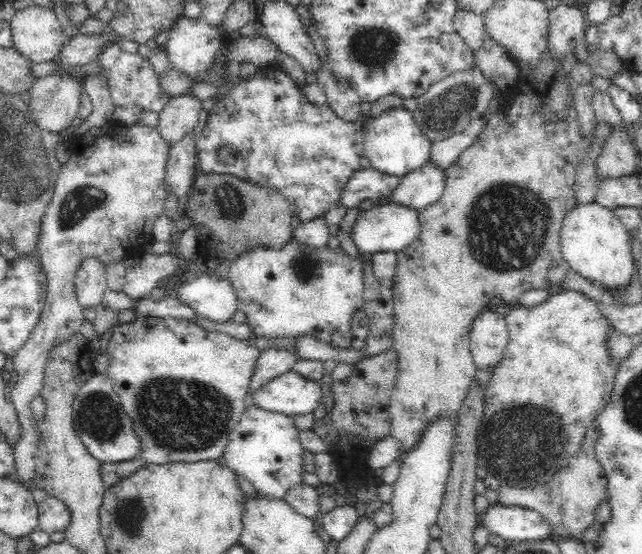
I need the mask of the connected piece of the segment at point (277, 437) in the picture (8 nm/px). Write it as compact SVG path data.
M248 403L243 418L230 434L222 463L249 480L258 495L284 500L292 486L302 484L301 475L305 472L302 466L305 450L297 441L298 432L292 417Z

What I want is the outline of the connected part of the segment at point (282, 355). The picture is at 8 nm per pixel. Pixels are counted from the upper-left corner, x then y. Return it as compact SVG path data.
M272 348L272 350L261 352L250 382L250 397L256 390L264 386L266 382L270 382L272 378L291 371L295 362L300 359L300 355L295 354L295 352L289 352L289 350Z

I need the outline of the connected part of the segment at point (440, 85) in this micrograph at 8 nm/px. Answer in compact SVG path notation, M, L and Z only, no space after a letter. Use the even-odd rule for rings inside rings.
M478 67L456 71L431 84L424 94L417 96L417 106L412 114L422 133L433 143L464 130L470 122L485 113L491 105L494 92L496 84L486 79Z

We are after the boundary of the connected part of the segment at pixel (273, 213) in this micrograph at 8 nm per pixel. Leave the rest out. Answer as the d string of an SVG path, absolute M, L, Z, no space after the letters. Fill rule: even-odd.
M196 172L181 210L187 224L196 229L197 254L206 256L206 259L199 261L204 267L221 261L230 264L254 246L280 250L293 236L293 212L282 193L232 174Z

